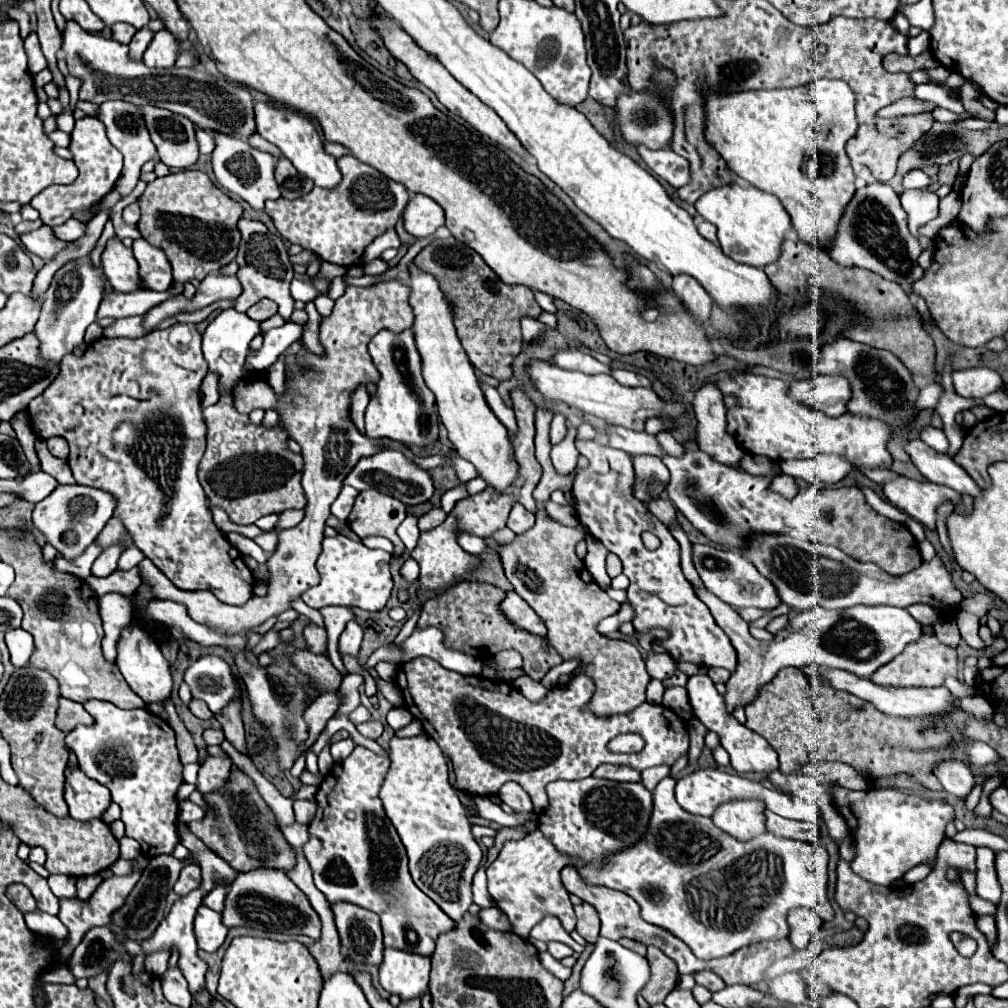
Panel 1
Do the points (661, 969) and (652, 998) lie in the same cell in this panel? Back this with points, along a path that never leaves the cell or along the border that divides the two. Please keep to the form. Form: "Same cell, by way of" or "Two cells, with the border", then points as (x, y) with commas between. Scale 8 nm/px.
Same cell, by way of (657, 984)

